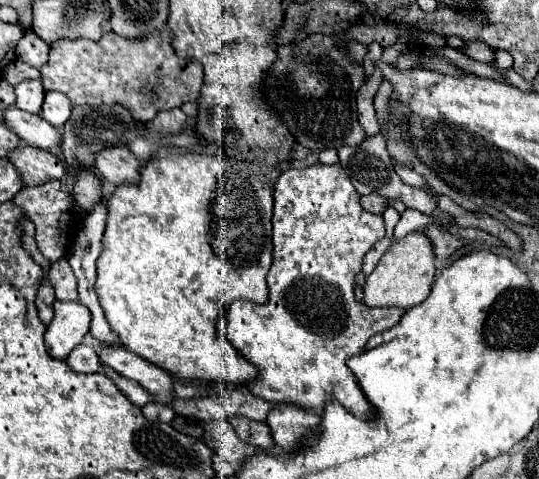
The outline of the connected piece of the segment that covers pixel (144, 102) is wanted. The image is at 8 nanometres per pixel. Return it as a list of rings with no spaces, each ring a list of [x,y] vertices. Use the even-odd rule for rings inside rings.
[[[163,28],[163,32],[155,34],[155,38],[145,38],[143,42],[127,42],[117,34],[105,32],[99,42],[59,42],[59,46],[51,46],[49,60],[45,66],[41,66],[41,78],[45,90],[63,92],[77,106],[89,104],[93,107],[119,102],[133,112],[135,120],[147,122],[161,110],[171,110],[185,102],[195,102],[199,96],[199,86],[203,84],[203,66],[185,62],[173,54],[169,28]]]

